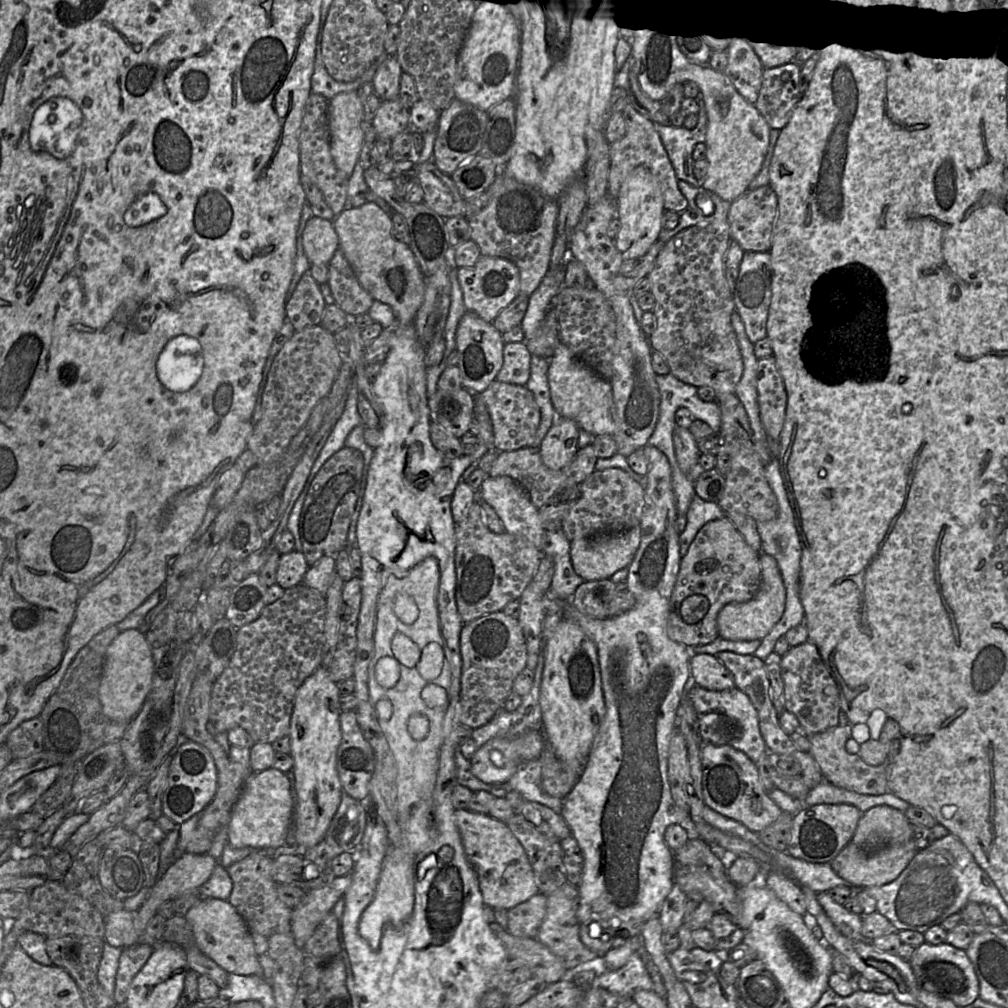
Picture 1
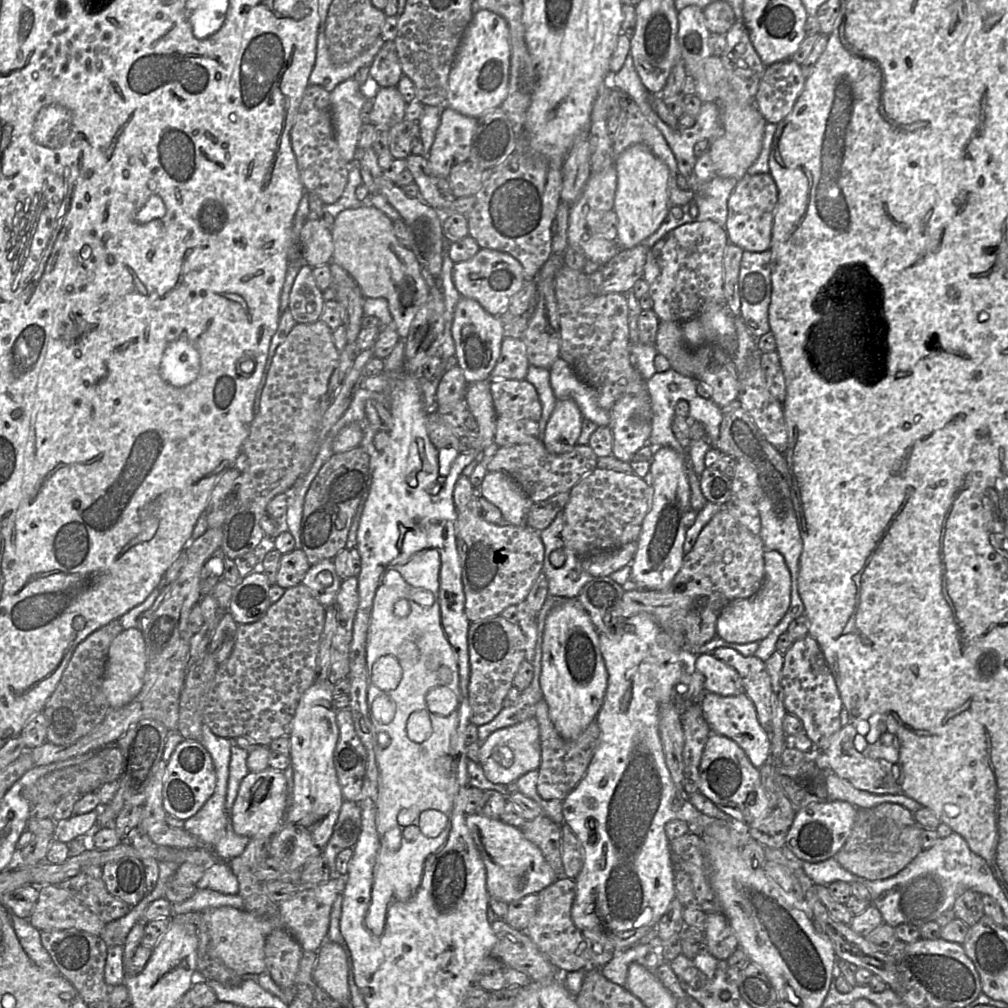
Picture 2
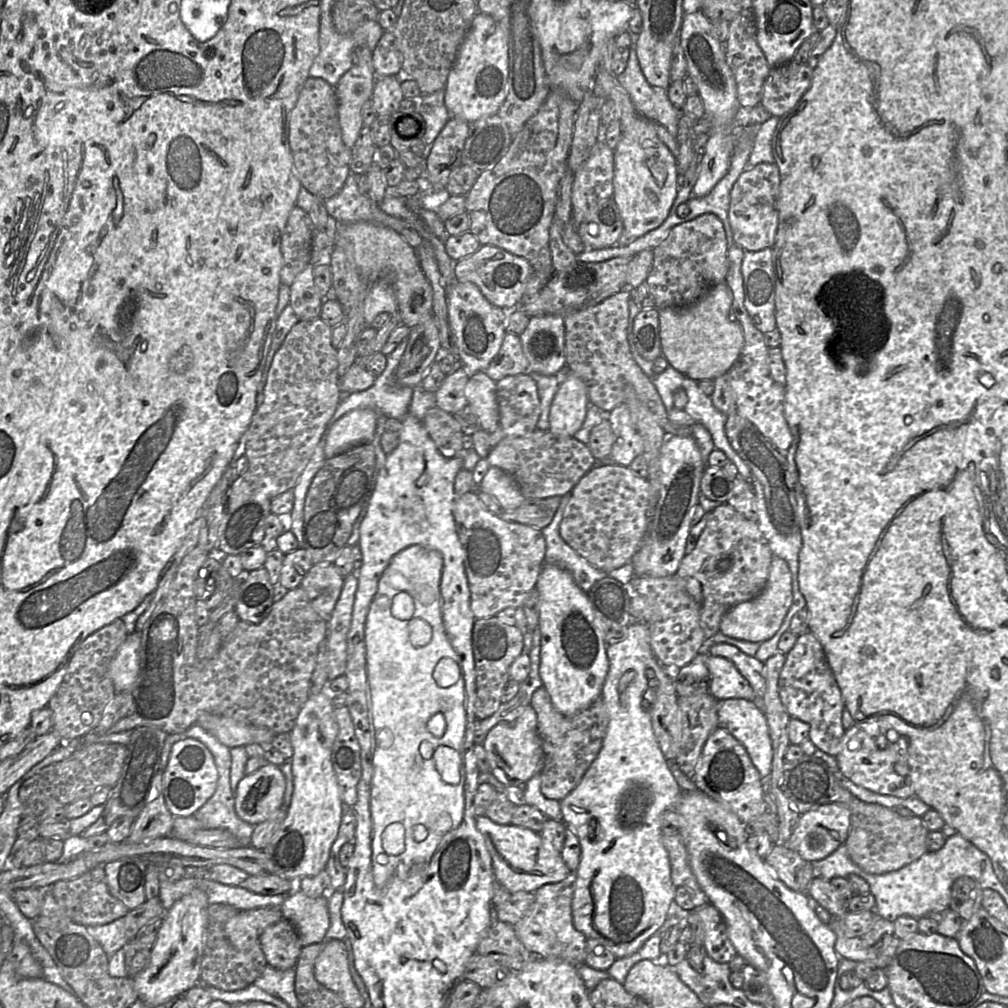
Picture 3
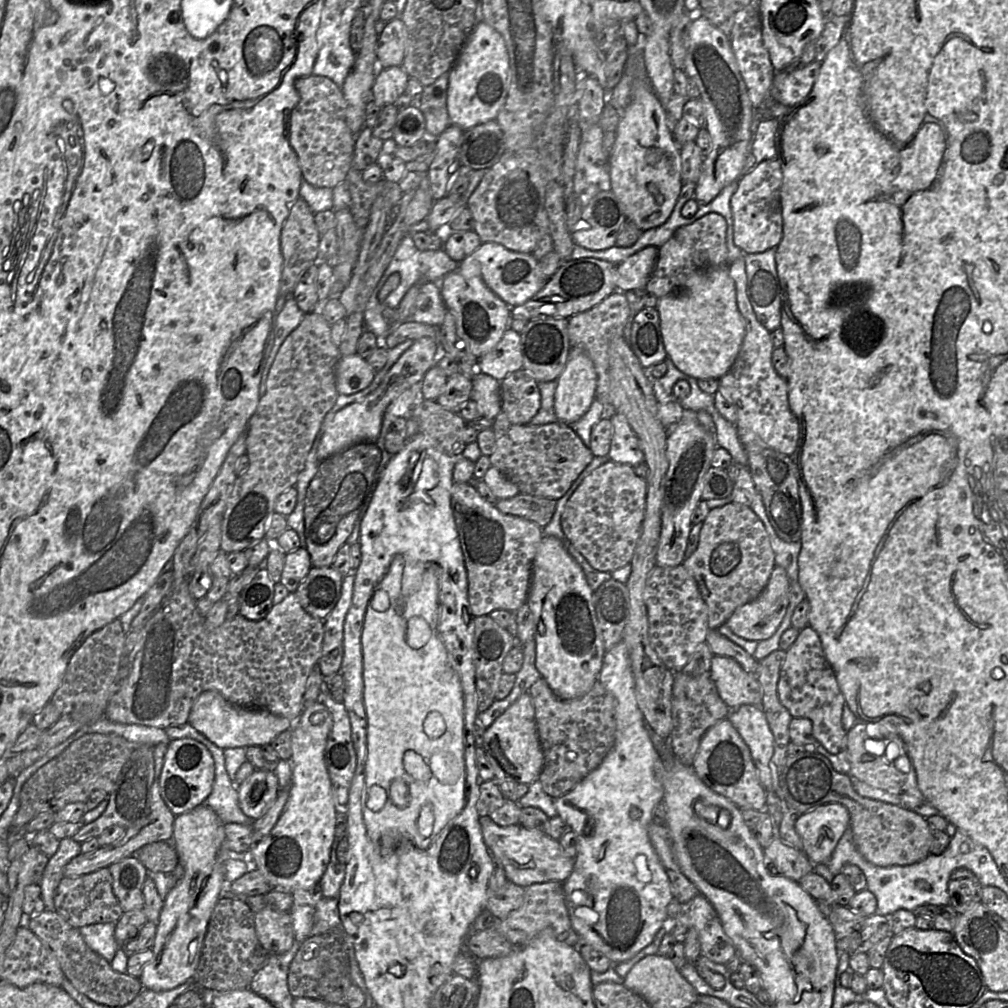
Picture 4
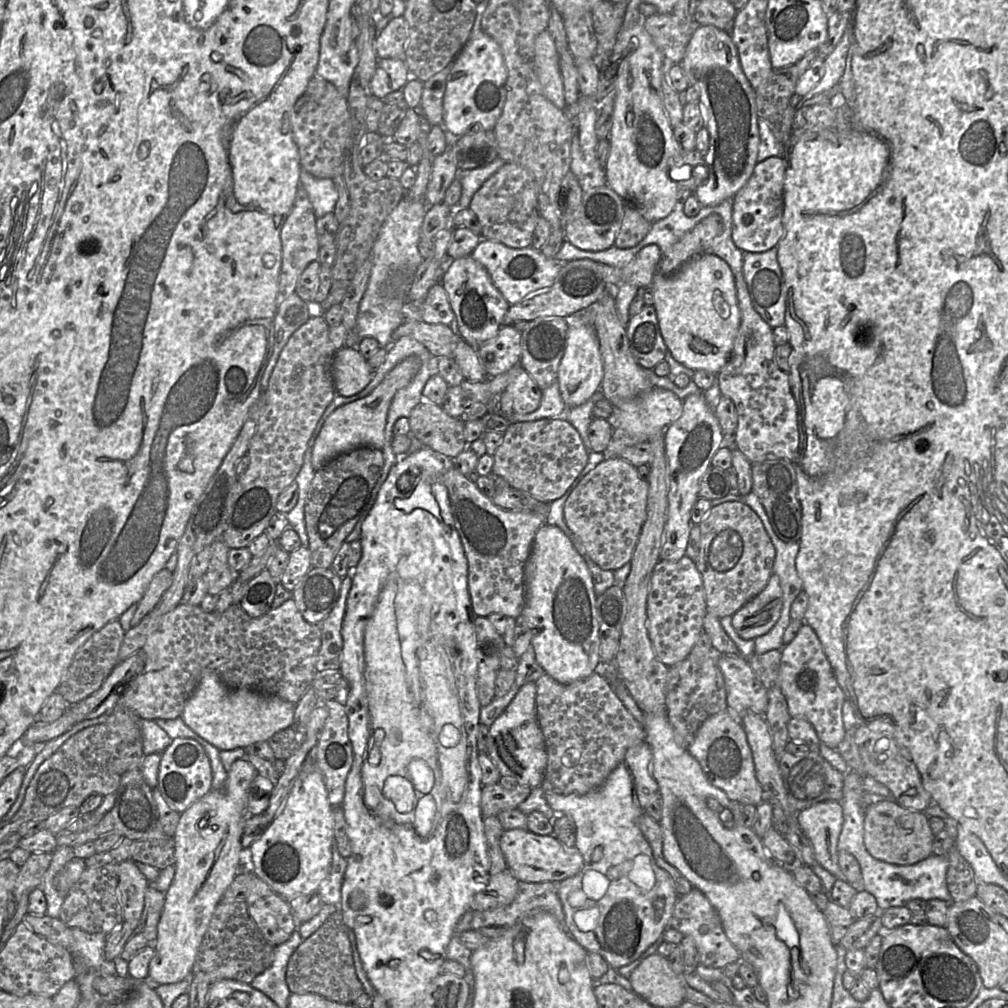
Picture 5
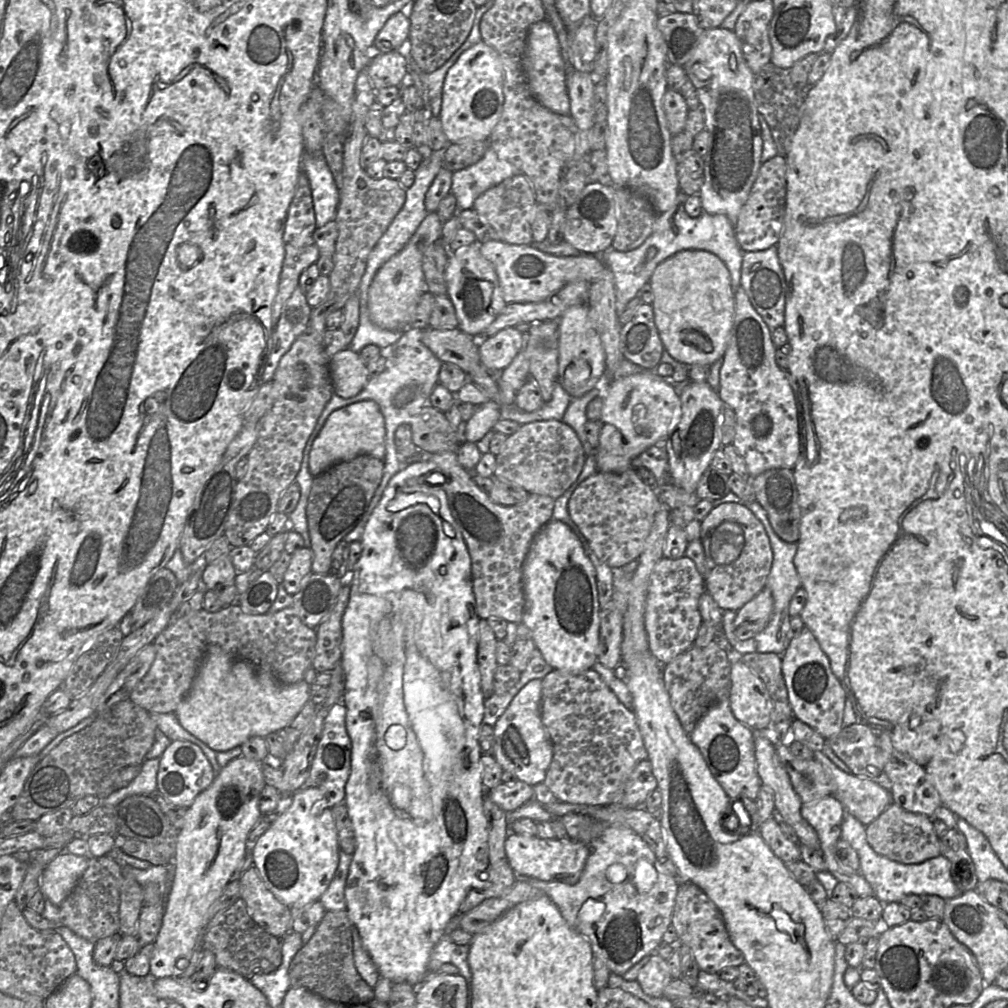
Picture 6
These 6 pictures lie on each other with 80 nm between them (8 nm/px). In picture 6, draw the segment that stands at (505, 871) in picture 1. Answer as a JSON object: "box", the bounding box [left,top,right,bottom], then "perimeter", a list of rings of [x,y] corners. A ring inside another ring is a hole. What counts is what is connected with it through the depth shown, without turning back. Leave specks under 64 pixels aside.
{"box":[505,834,590,884],"perimeter":[[[508,834],[505,840],[505,854],[509,865],[517,876],[576,884],[590,854],[589,846],[570,838],[542,839],[537,836]]]}

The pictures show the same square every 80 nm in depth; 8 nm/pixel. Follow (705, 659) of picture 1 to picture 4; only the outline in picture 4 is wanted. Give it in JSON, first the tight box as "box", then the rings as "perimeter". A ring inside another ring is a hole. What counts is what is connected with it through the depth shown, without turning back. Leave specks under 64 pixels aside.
{"box":[710,655,762,709],"perimeter":[[[714,655],[710,675],[730,709],[747,704],[761,706],[762,687],[757,675],[745,671],[735,659]]]}

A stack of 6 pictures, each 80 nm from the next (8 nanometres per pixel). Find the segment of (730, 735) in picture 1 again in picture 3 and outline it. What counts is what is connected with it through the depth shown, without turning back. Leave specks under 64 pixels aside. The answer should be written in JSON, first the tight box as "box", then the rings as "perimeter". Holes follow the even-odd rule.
{"box":[718,700,773,779],"perimeter":[[[718,700],[719,724],[747,750],[763,779],[772,771],[773,747],[766,716],[757,701]]]}

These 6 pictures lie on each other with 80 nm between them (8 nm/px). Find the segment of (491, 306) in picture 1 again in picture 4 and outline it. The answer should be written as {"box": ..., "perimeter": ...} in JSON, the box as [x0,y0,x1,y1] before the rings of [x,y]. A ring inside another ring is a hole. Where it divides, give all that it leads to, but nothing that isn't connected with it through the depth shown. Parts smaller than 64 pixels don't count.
{"box":[457,242,546,306],"perimeter":[[[484,242],[458,264],[457,271],[467,279],[481,277],[485,285],[508,306],[524,304],[546,284],[539,261],[532,254],[511,251],[495,242]]]}

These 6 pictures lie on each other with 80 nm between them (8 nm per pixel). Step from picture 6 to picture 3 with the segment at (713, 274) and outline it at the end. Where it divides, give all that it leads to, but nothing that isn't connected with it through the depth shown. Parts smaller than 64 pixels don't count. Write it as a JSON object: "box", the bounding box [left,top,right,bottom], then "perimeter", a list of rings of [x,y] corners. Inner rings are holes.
{"box":[658,282,744,380],"perimeter":[[[726,282],[710,288],[690,306],[658,309],[662,356],[670,366],[695,380],[715,380],[738,360],[744,345],[743,331],[731,309],[732,292]]]}

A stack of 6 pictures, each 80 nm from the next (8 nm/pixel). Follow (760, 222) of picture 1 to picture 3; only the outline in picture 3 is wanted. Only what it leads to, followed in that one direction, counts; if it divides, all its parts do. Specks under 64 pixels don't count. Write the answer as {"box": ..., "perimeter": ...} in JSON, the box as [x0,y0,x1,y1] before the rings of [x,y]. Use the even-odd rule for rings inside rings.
{"box":[729,163,780,251],"perimeter":[[[759,163],[753,169],[744,171],[730,192],[729,222],[736,245],[744,251],[759,251],[772,248],[778,228],[778,199],[780,173],[775,163]]]}

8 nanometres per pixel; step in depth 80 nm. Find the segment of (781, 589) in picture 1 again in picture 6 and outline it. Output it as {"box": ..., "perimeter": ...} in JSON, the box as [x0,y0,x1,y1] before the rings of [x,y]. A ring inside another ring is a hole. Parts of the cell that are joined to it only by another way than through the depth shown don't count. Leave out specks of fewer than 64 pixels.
{"box":[734,587,774,640],"perimeter":[[[764,587],[753,599],[737,611],[734,634],[739,640],[748,640],[760,633],[770,621],[774,601],[769,588]]]}

